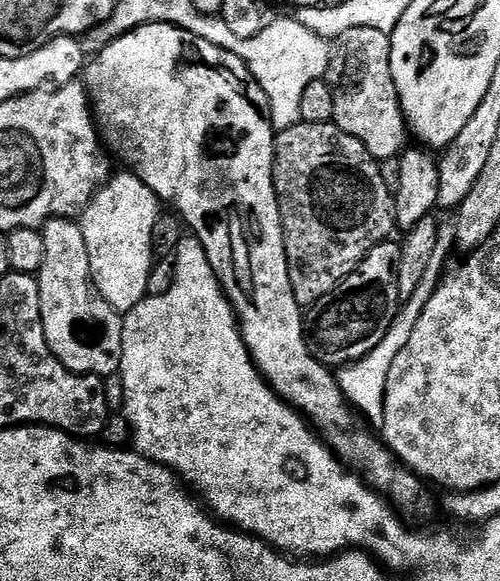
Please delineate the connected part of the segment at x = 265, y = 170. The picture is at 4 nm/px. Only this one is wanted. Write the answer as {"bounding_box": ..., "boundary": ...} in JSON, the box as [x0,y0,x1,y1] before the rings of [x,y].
{"bounding_box":[85,24,431,513],"boundary":[[[142,24],[140,28],[134,28],[132,32],[124,32],[107,42],[107,45],[95,56],[95,61],[88,63],[85,68],[85,87],[87,95],[91,97],[91,111],[95,117],[100,137],[108,149],[116,157],[127,160],[127,164],[132,173],[138,176],[149,190],[153,190],[164,205],[172,204],[174,211],[188,229],[193,231],[194,239],[205,246],[205,254],[209,258],[211,272],[217,274],[219,284],[223,288],[224,294],[230,300],[232,308],[235,310],[239,322],[239,331],[243,334],[243,341],[247,347],[247,353],[251,355],[251,360],[255,367],[259,369],[260,376],[271,385],[271,389],[279,399],[291,405],[300,416],[306,418],[317,429],[318,435],[322,437],[328,448],[343,461],[344,465],[350,466],[358,475],[362,476],[376,492],[382,494],[400,513],[403,512],[423,512],[430,506],[431,500],[427,497],[424,481],[416,476],[378,435],[375,436],[365,429],[359,428],[360,417],[356,409],[352,407],[343,392],[338,379],[333,375],[332,369],[323,364],[316,356],[311,355],[311,347],[307,344],[307,334],[305,331],[305,312],[300,308],[297,298],[293,294],[293,286],[289,282],[289,266],[287,265],[287,255],[285,254],[285,238],[283,237],[283,223],[279,213],[279,203],[275,193],[275,183],[273,182],[273,162],[275,161],[275,137],[276,129],[272,128],[269,119],[269,98],[265,90],[253,78],[251,71],[229,50],[217,46],[213,42],[205,42],[205,38],[197,38],[189,30],[179,28],[175,24]]]}

